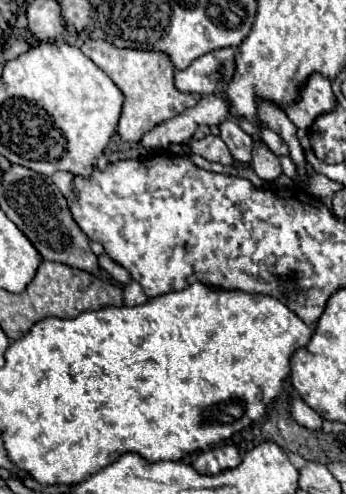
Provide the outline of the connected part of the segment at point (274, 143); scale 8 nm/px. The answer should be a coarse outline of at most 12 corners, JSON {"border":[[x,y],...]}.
{"border":[[261,132],[261,138],[277,156],[289,156],[275,132]]}

